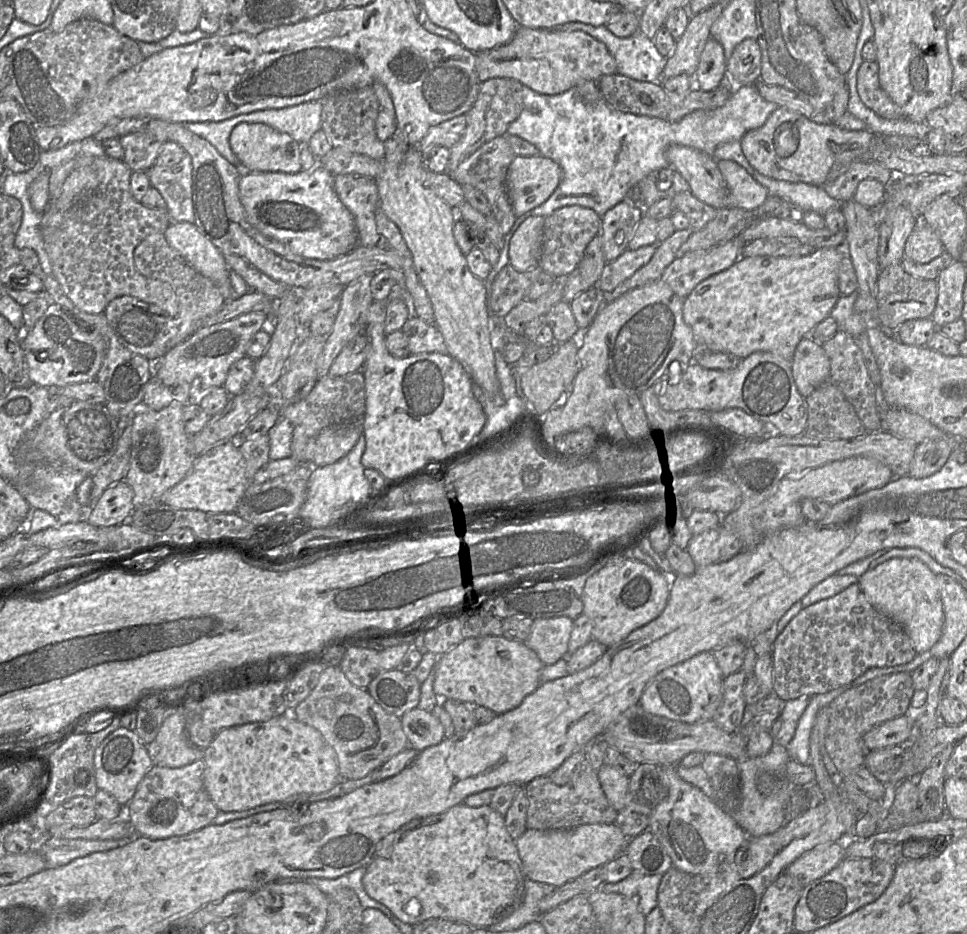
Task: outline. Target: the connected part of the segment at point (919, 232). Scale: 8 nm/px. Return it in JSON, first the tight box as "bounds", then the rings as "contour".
{"bounds":[904,219,945,264],"contour":[[[923,219],[917,222],[904,249],[905,257],[920,264],[931,262],[945,251],[945,246],[937,232]]]}

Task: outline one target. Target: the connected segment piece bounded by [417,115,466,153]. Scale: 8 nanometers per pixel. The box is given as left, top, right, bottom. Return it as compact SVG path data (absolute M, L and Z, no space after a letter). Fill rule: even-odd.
M459 115L432 126L420 141L417 148L421 153L434 146L444 146L450 149L464 134L466 128L466 116Z

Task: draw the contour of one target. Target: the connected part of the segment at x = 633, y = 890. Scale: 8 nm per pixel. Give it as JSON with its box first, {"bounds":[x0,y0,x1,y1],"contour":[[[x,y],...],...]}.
{"bounds":[603,871,662,916],"contour":[[[634,871],[625,879],[615,883],[604,883],[603,892],[618,893],[638,903],[640,911],[646,916],[658,906],[658,887],[662,875],[646,875]]]}

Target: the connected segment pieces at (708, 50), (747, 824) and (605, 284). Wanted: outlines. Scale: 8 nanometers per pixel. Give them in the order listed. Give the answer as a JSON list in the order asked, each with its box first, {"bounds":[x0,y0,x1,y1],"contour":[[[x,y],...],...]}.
[{"bounds":[693,37,725,91],"contour":[[[710,37],[700,55],[693,76],[693,86],[702,91],[711,91],[720,85],[725,72],[724,50],[722,45]]]},{"bounds":[733,743,798,837],"contour":[[[774,743],[764,756],[737,761],[742,782],[742,804],[733,819],[746,831],[749,837],[772,834],[787,823],[787,803],[791,793],[798,790],[786,776],[786,764],[790,760],[788,750]]]},{"bounds":[597,244,657,293],"contour":[[[657,244],[642,246],[636,250],[626,249],[614,261],[605,264],[597,286],[603,292],[610,293],[646,265],[654,255],[656,248]]]}]

